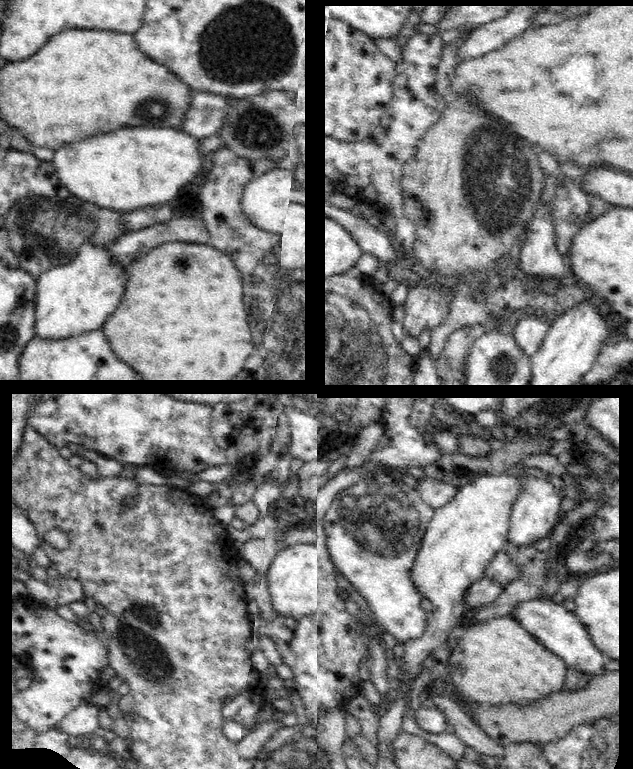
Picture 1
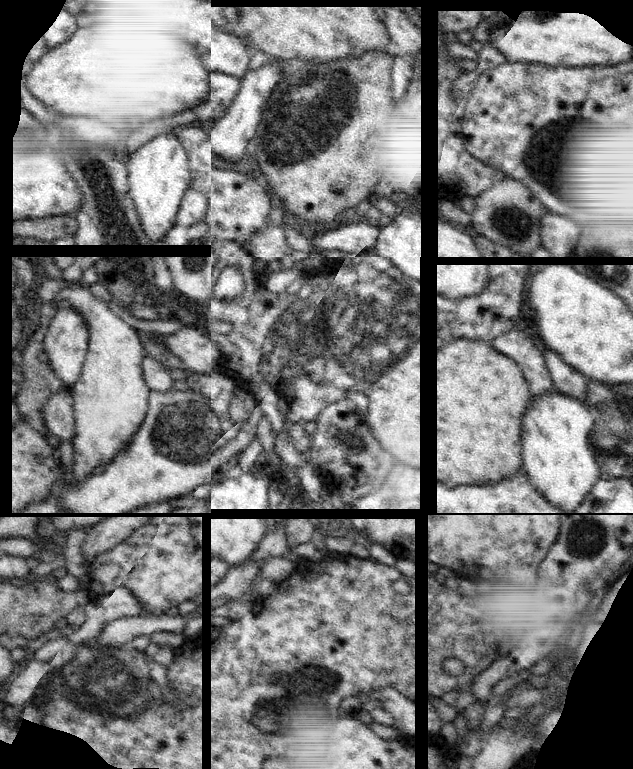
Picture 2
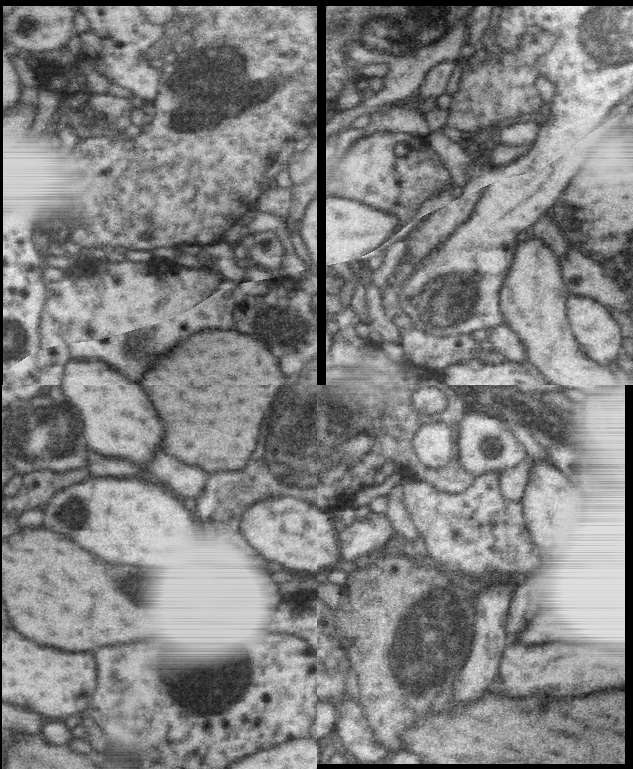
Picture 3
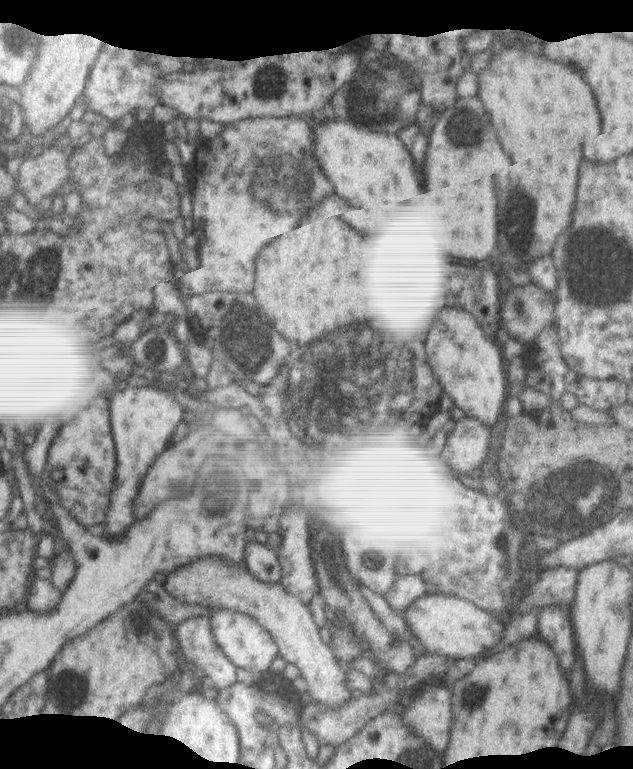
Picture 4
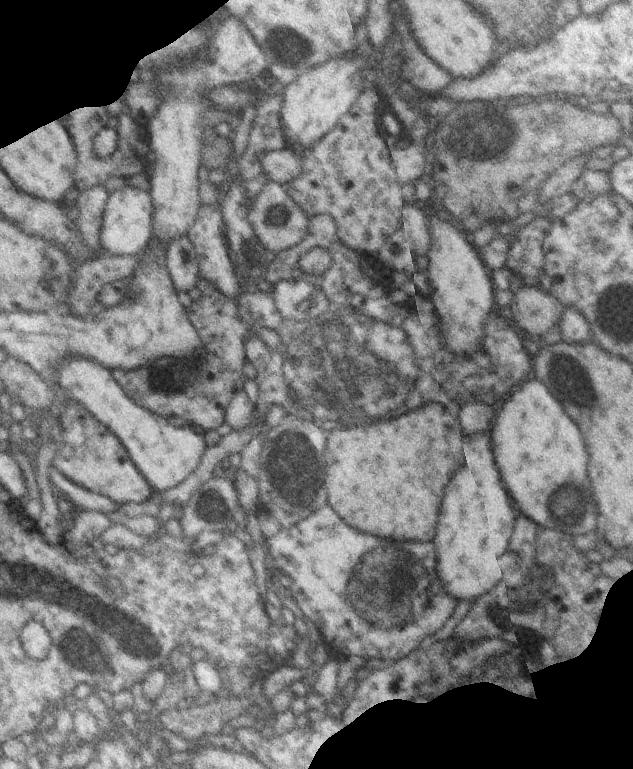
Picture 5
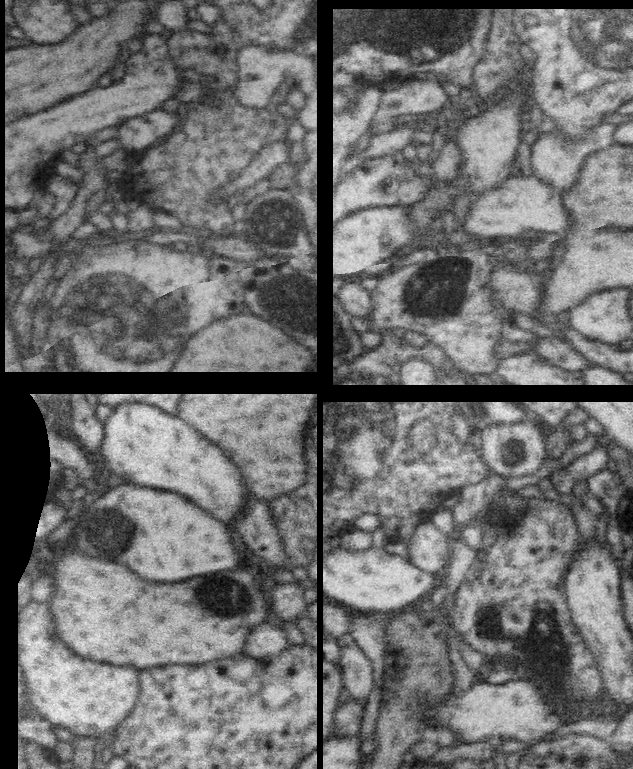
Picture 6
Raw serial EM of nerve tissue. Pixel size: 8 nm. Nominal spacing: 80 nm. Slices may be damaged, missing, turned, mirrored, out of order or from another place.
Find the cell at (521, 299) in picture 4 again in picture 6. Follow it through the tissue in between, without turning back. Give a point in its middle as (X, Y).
(288, 603)

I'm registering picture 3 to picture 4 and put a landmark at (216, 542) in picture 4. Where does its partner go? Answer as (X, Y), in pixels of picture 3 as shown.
(495, 296)

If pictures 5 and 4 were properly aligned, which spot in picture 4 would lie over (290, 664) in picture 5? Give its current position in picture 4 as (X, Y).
(154, 172)

